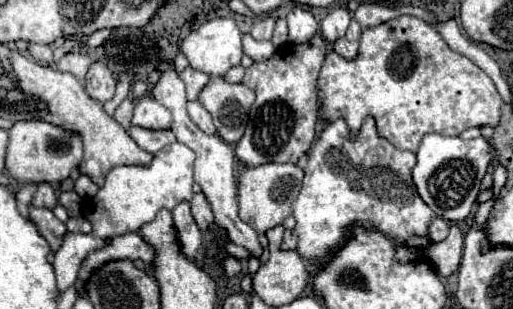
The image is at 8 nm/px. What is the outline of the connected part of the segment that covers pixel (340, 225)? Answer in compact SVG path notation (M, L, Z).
M371 117L365 119L365 123L355 139L349 137L349 127L343 119L329 123L321 131L315 147L311 149L311 157L305 167L303 189L297 197L297 201L293 203L293 217L297 221L295 233L299 237L297 253L311 263L317 263L317 261L329 257L331 253L335 253L339 247L343 247L347 243L347 231L355 223L373 227L373 229L381 231L383 235L387 235L389 239L395 239L395 243L399 243L399 245L403 245L413 235L427 237L429 225L437 215L425 205L425 201L419 197L419 193L415 189L415 183L411 179L411 169L415 167L415 163L417 163L415 153L397 149L387 139L377 135L375 121Z

